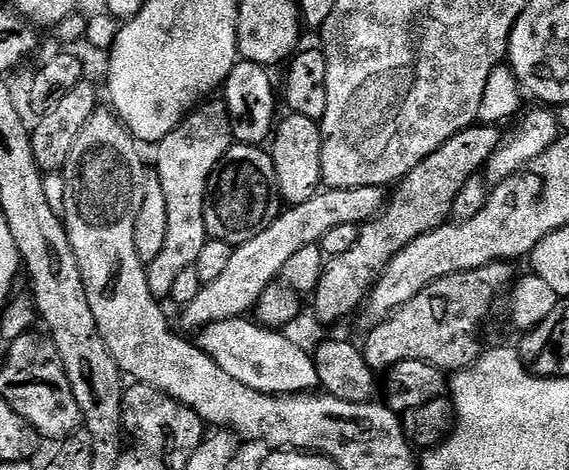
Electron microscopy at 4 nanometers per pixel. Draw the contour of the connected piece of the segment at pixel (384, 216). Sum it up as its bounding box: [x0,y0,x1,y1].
[312,126,500,324]

